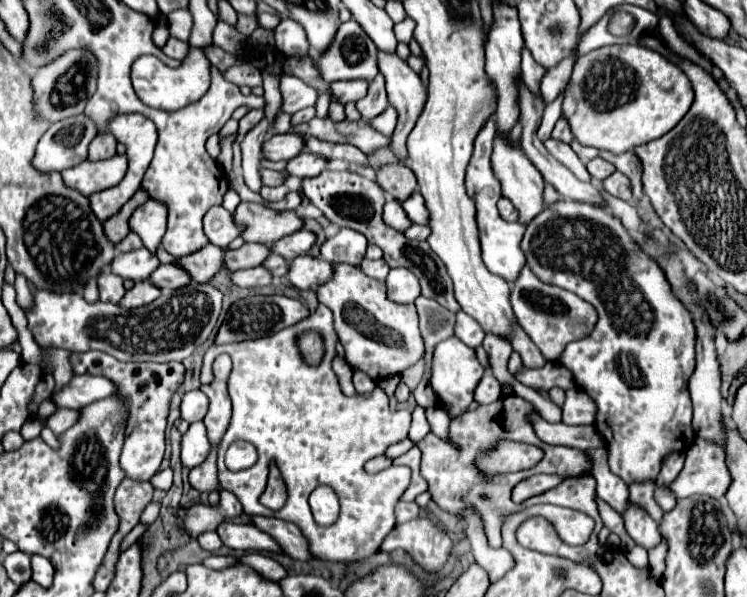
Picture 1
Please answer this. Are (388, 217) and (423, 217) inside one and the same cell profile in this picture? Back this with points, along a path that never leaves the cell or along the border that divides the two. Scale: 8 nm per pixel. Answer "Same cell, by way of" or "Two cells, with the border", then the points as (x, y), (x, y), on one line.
Two cells, with the border (401, 204), (401, 207), (403, 207), (403, 211), (405, 211), (407, 217), (412, 221), (412, 224)

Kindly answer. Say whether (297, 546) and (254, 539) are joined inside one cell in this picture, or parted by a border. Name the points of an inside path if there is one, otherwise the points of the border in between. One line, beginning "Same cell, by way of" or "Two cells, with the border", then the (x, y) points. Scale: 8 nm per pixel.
Two cells, with the border (253, 524), (257, 529), (267, 533), (277, 542), (282, 554)

